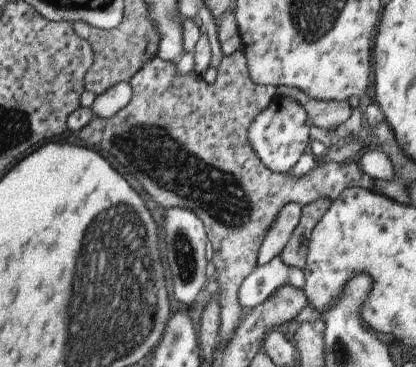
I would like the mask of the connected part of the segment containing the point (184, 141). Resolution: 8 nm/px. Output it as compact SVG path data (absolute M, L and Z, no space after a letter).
M243 50L223 57L214 83L206 82L194 70L188 75L178 75L175 62L164 61L158 56L150 59L140 71L136 71L129 83L133 94L128 105L106 119L94 115L93 120L80 129L78 137L84 143L92 147L98 145L102 151L106 149L110 155L114 155L118 163L122 163L142 183L142 187L158 205L165 209L181 206L200 217L214 249L211 261L216 267L214 279L219 286L215 296L221 313L217 342L223 350L230 343L246 313L238 301L238 291L248 274L257 266L260 246L282 205L290 201L308 205L318 197L326 197L333 202L348 188L375 191L377 181L364 173L359 163L353 160L345 163L332 160L319 163L321 158L316 158L316 165L301 178L295 177L292 172L276 173L267 168L248 143L248 125L251 117L258 115L270 104L276 96L277 88L272 85L258 85L252 81Z

